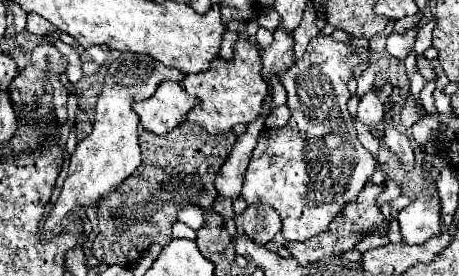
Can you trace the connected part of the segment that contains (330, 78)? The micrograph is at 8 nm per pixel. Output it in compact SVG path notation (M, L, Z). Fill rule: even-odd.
M319 36L313 38L305 54L293 68L293 72L281 72L279 82L287 92L287 108L291 112L289 122L279 130L263 130L259 135L259 142L251 154L251 162L247 166L245 182L241 196L249 204L269 204L273 206L283 222L283 236L289 242L305 242L321 232L325 232L331 220L351 204L357 194L365 188L371 180L373 172L377 170L377 158L365 150L357 138L357 130L353 126L353 118L347 110L349 100L349 68L353 68L355 60L367 56L363 48L353 46L351 42L339 42L333 36Z

